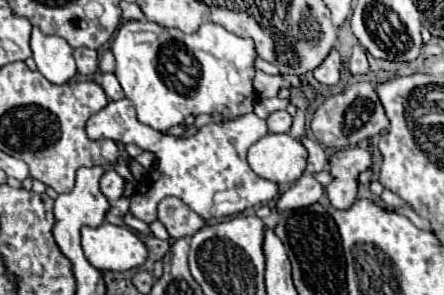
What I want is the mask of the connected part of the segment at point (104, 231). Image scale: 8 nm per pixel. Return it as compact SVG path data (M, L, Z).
M104 222L98 228L82 228L82 248L92 266L98 270L126 272L148 260L146 244L124 226Z

